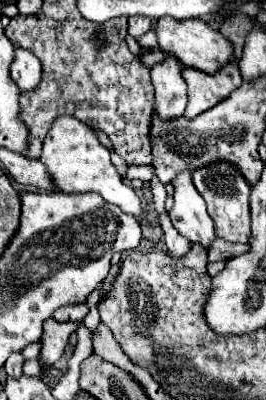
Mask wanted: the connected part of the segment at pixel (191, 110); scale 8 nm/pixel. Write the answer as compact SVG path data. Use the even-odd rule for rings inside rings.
M235 62L225 64L225 68L219 68L215 74L205 74L195 68L183 68L183 80L189 94L185 110L187 120L193 120L201 112L217 106L243 82L239 66Z

